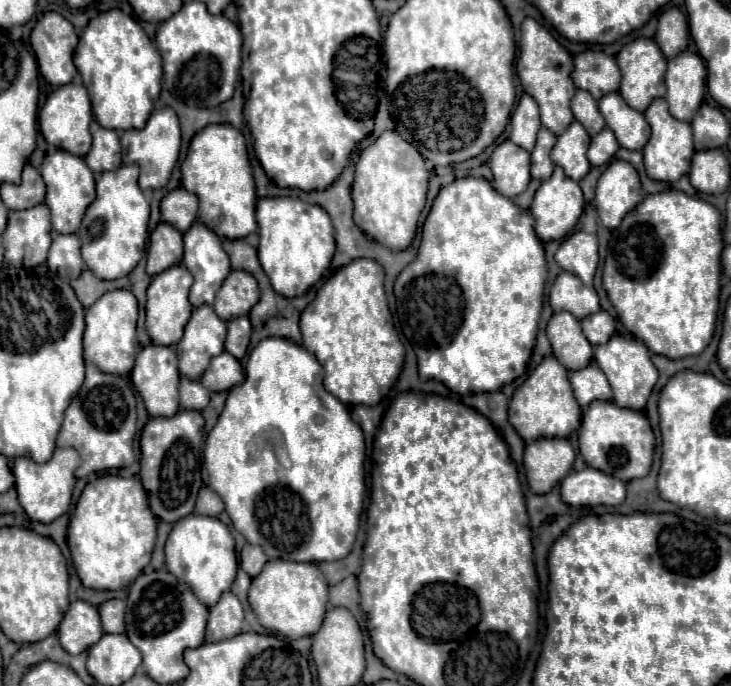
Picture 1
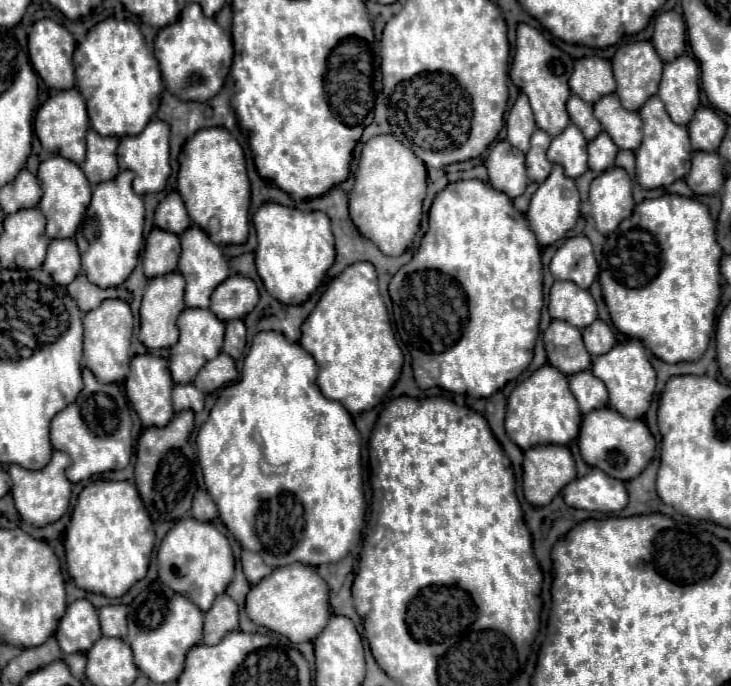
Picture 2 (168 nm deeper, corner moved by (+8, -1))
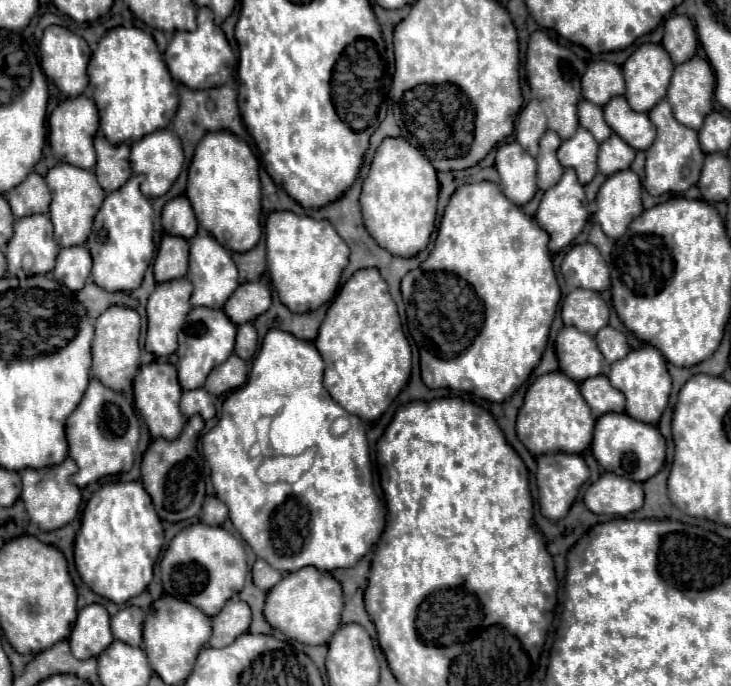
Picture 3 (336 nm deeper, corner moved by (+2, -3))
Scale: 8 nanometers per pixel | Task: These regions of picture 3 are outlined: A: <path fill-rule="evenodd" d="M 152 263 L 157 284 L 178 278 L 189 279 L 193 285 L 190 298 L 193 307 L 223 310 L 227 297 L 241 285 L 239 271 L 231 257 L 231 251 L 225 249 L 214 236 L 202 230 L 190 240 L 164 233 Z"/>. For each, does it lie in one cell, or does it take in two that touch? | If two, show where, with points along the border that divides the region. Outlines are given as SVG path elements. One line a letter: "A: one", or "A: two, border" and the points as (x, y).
A: two, border (189, 240), (188, 267), (185, 277)

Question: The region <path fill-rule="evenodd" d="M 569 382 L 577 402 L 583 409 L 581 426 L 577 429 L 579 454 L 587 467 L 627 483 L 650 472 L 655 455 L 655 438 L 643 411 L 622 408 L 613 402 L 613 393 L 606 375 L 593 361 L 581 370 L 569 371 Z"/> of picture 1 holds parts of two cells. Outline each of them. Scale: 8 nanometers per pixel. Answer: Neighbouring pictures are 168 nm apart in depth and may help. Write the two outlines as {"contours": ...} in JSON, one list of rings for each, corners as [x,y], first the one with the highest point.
{"contours":[[[[593,361],[584,369],[569,371],[569,382],[581,409],[587,408],[592,401],[613,401],[606,375]]],[[[592,401],[583,409],[581,426],[576,431],[578,453],[583,456],[587,467],[604,471],[621,482],[643,478],[649,474],[655,455],[655,435],[652,429],[643,411],[622,408],[613,401]]]]}

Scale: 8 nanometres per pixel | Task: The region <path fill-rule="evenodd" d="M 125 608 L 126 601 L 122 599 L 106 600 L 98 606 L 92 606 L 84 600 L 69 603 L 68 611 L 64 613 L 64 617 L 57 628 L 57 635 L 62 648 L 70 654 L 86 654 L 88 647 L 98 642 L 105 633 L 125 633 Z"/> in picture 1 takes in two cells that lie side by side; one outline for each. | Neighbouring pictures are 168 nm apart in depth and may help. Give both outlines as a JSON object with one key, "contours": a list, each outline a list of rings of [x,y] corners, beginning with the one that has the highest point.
{"contours":[[[[110,599],[97,606],[104,633],[125,633],[126,601]]],[[[84,600],[69,603],[68,611],[64,613],[64,617],[57,628],[59,642],[62,644],[62,648],[70,654],[86,654],[88,647],[98,642],[104,634],[97,606],[92,606]]]]}

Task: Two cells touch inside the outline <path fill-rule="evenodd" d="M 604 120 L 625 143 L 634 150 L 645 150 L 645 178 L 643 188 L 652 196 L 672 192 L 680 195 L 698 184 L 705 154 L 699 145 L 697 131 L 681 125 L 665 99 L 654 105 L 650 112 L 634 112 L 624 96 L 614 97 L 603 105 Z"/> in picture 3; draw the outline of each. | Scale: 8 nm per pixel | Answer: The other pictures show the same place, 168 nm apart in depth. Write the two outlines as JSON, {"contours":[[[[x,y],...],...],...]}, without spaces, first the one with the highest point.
{"contours":[[[[624,96],[603,105],[604,120],[634,150],[647,150],[655,141],[655,125],[647,113],[634,112]]],[[[665,99],[654,105],[647,113],[651,123],[655,125],[655,141],[645,150],[645,178],[643,188],[652,196],[660,196],[672,192],[680,195],[693,185],[698,184],[699,173],[703,167],[705,154],[699,145],[697,131],[681,125],[673,115],[671,106]]]]}

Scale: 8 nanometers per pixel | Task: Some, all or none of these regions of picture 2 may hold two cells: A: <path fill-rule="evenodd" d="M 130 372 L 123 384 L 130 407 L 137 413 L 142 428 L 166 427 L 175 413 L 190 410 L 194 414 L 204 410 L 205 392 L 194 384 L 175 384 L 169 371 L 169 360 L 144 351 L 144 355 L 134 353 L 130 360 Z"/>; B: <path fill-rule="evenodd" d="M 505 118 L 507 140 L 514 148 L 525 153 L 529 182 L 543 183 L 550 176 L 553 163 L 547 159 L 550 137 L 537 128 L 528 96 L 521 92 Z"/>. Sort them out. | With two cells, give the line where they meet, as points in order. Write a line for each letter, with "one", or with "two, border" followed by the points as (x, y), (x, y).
A: two, border (174, 383), (170, 398), (172, 409), (175, 412)
B: two, border (536, 127), (531, 134), (529, 148), (525, 154)

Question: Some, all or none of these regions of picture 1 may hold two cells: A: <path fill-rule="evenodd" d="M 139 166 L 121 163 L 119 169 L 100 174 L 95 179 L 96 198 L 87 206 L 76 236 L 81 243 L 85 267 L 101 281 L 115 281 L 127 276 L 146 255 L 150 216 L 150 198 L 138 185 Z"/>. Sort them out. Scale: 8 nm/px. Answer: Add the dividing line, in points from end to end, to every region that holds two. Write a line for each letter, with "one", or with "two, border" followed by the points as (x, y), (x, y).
A: one

